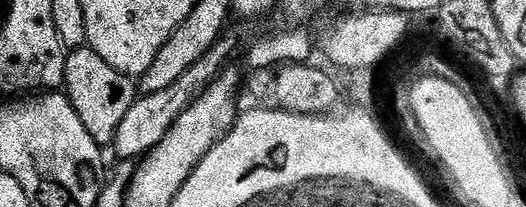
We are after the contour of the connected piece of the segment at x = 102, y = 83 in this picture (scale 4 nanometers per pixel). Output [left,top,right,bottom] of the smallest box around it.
[63,47,138,146]

